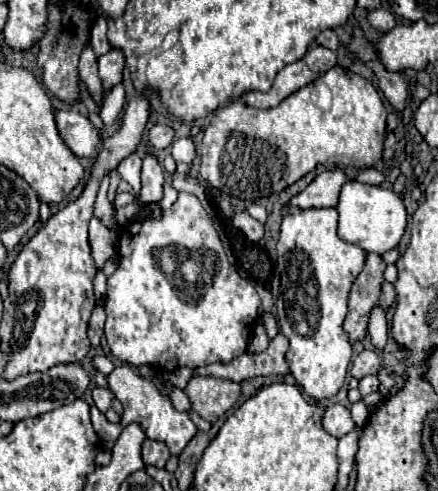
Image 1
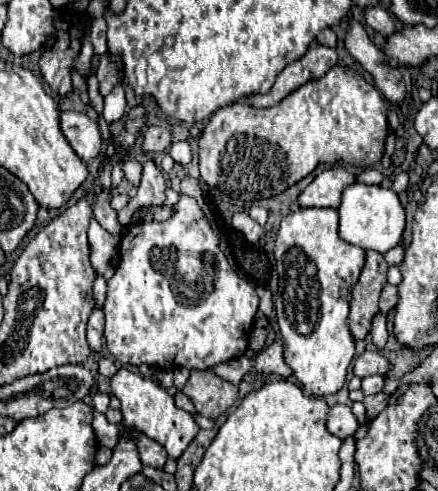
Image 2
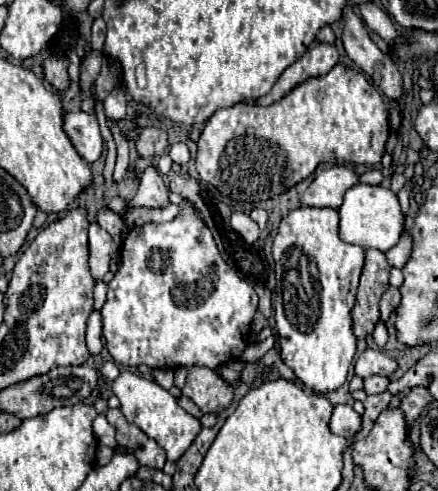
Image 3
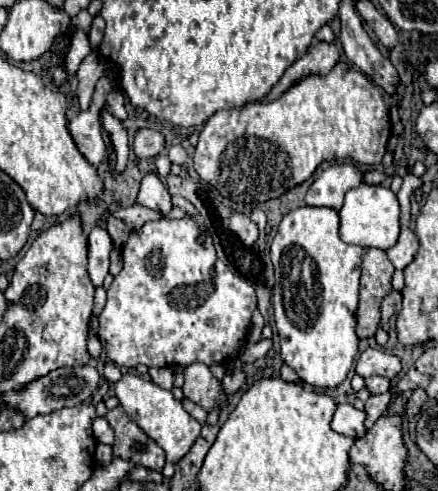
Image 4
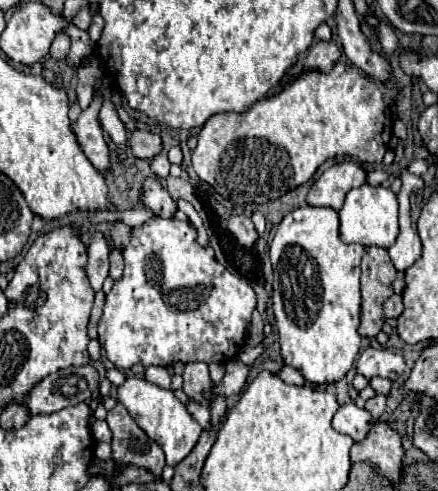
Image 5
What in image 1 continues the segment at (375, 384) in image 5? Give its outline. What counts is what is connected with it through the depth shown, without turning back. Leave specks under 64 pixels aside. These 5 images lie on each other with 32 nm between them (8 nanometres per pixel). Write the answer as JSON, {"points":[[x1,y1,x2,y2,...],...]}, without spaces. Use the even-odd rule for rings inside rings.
{"points":[[364,376,360,380,360,392,362,396,368,396,372,392,378,392,380,390,380,378,378,376]]}

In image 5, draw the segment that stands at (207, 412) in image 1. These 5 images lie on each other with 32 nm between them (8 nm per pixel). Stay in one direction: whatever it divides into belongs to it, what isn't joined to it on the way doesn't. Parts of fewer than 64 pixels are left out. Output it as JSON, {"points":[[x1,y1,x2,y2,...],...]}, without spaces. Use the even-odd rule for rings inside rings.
{"points":[[204,362,186,364,186,370,184,370,184,392,196,402,210,404,204,398,204,392,208,392,210,388,212,388,212,380,208,376,208,364,204,364]]}

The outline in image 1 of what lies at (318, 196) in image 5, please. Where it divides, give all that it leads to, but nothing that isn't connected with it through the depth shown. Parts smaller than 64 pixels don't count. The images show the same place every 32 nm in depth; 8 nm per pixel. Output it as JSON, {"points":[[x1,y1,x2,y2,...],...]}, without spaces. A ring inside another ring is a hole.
{"points":[[340,168,324,170,306,186,306,190,294,196,290,204,298,208,336,208,340,190,350,180,352,178,348,178,348,174]]}

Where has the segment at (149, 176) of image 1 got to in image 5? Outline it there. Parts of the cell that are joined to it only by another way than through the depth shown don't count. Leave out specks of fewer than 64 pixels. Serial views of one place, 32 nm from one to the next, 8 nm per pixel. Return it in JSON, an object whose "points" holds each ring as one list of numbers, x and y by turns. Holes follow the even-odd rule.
{"points":[[148,178,144,184,144,204,162,218,174,218,174,212,178,210,176,202,170,198,170,194,164,190,164,186,156,178]]}

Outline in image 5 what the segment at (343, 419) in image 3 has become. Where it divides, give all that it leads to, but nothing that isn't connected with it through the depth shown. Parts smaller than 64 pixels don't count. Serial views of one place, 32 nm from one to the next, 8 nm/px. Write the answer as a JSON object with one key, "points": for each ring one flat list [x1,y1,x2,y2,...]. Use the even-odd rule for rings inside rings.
{"points":[[344,404,334,416,332,426,334,430,354,438,354,442,362,442,372,430,372,414,366,408,358,408,356,404]]}

